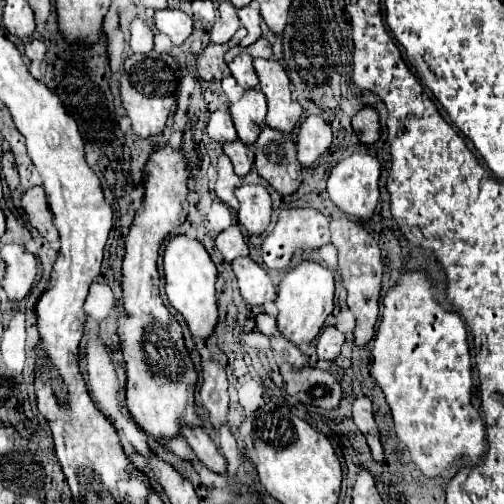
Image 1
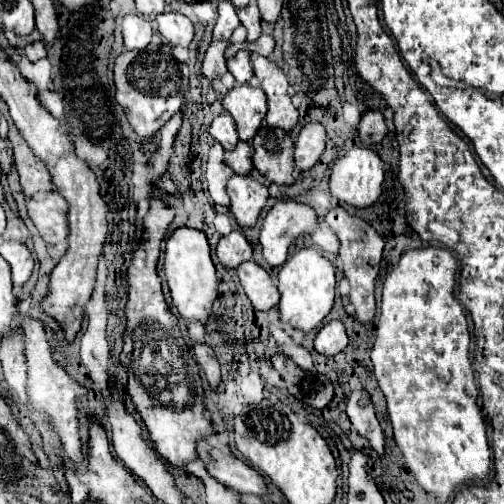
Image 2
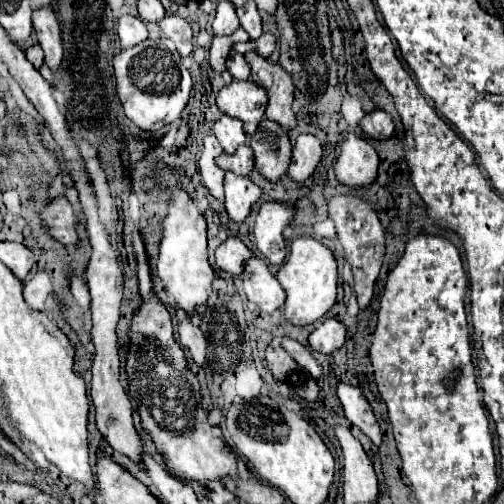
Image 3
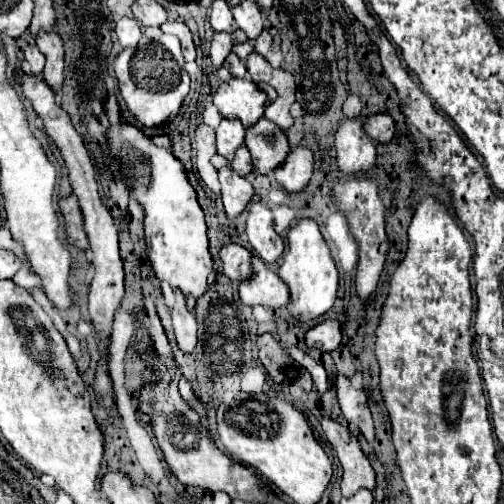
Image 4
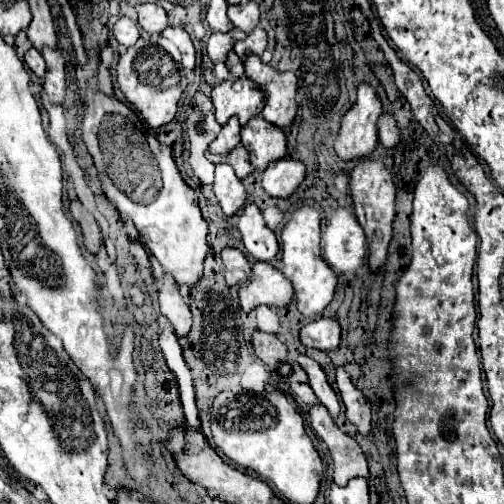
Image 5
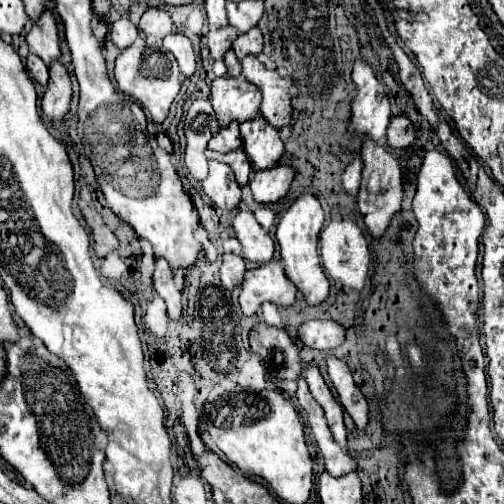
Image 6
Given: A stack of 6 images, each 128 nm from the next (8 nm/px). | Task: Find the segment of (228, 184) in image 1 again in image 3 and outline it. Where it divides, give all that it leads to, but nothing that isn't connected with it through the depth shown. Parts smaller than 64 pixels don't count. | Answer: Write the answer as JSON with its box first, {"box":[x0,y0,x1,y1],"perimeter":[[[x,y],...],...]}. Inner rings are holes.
{"box":[198,134,224,202],"perimeter":[[[208,134],[204,138],[204,146],[202,146],[202,156],[198,160],[198,168],[202,174],[202,180],[206,184],[206,188],[210,190],[210,194],[218,200],[224,202],[224,190],[222,190],[222,182],[224,182],[224,170],[216,164],[216,158],[222,154],[222,148],[216,140],[214,134]],[[206,144],[214,144],[214,148],[204,148]]]}

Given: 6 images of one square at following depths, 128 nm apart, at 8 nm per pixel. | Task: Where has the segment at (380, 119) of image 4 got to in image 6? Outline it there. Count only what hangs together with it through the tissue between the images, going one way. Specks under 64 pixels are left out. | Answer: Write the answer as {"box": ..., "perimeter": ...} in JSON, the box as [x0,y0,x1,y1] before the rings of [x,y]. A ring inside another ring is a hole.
{"box":[386,116,414,148],"perimeter":[[[396,116],[388,124],[386,142],[390,148],[408,148],[414,142],[414,126],[408,118]]]}

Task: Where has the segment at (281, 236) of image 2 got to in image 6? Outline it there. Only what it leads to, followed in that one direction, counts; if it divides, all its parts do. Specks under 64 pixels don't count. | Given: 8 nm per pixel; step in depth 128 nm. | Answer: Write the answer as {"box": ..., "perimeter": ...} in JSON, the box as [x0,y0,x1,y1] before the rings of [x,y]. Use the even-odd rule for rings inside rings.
{"box":[232,210,274,264],"perimeter":[[[240,210],[232,222],[238,240],[242,242],[242,256],[254,264],[266,264],[274,254],[274,240],[270,234],[256,222],[250,210]]]}

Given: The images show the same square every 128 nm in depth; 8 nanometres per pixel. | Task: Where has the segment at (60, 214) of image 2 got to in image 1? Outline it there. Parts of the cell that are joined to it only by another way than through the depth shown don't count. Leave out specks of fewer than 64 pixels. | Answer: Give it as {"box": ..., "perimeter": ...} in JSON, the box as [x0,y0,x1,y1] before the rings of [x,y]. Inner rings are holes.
{"box":[20,186,58,242],"perimeter":[[[42,186],[30,188],[28,192],[22,194],[20,200],[24,212],[28,214],[30,224],[48,240],[48,242],[56,242],[58,240],[58,230],[52,224],[52,212],[48,208],[48,198]]]}

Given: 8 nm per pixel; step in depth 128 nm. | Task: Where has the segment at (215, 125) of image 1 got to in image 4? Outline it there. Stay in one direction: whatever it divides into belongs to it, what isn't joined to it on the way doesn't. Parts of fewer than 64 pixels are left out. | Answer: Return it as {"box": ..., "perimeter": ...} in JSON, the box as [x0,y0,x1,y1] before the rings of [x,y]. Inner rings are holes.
{"box":[216,118,246,160],"perimeter":[[[222,118],[220,126],[216,128],[216,136],[218,136],[218,154],[224,156],[226,160],[232,160],[236,148],[244,144],[244,132],[246,132],[246,128],[242,126],[240,120]]]}

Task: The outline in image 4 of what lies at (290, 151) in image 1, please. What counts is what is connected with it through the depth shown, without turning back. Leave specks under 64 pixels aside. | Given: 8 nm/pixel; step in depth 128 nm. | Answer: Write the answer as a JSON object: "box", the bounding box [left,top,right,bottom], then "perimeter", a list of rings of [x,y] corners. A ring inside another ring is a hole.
{"box":[246,118,290,174],"perimeter":[[[260,118],[246,130],[246,148],[252,154],[252,164],[260,174],[268,174],[280,166],[290,148],[284,132],[266,118]]]}

